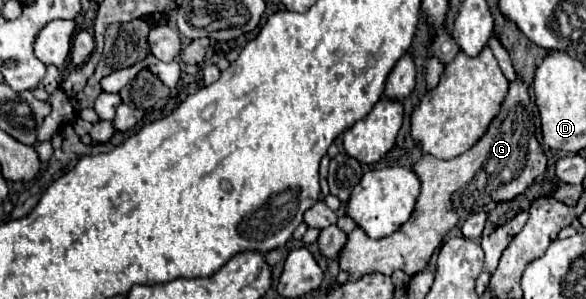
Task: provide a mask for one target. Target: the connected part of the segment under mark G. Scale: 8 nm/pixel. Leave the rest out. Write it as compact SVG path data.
M521 79L509 83L509 93L501 107L501 119L497 117L489 131L469 151L449 161L423 155L413 165L413 171L421 183L421 191L405 225L401 225L393 235L377 241L369 239L359 227L347 235L347 243L339 253L339 267L349 273L349 281L357 281L369 273L391 275L397 269L407 275L421 273L433 251L441 245L441 239L459 221L459 213L453 207L473 207L479 211L489 201L511 201L521 195L537 175L545 173L545 153L535 137L533 103L525 83Z

